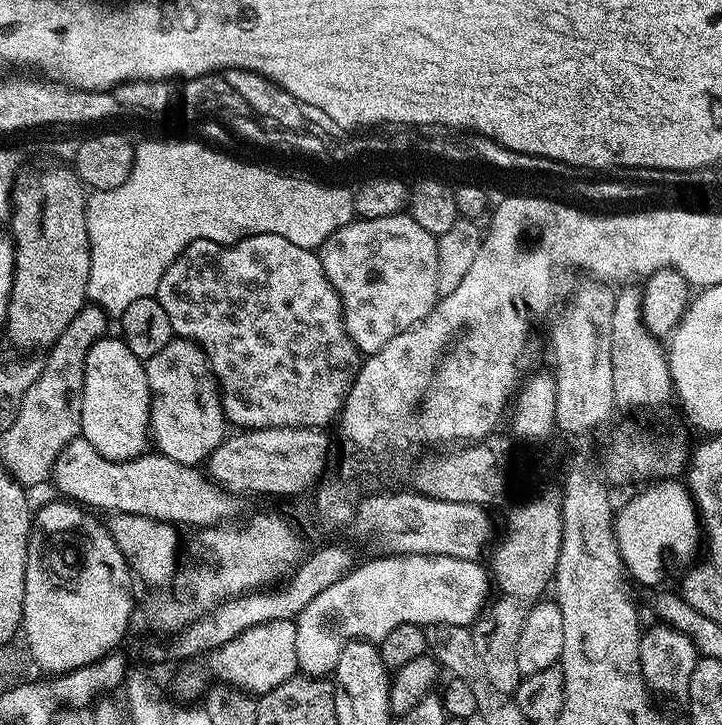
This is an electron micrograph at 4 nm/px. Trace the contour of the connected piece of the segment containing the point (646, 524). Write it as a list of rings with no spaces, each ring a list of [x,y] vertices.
[[[676,478],[652,482],[645,492],[619,505],[615,513],[616,541],[624,559],[624,567],[631,579],[640,584],[660,580],[664,576],[664,555],[692,556],[702,544],[702,525],[696,511],[696,502],[687,487]]]

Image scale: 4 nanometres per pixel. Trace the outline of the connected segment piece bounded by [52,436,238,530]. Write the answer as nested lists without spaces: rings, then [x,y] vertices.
[[[81,436],[67,443],[55,460],[52,482],[61,495],[100,512],[138,514],[173,526],[197,524],[200,530],[231,521],[238,504],[237,497],[225,492],[199,467],[179,464],[157,452],[132,460],[106,459]]]

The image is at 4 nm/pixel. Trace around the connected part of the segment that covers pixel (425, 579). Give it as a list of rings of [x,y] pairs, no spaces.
[[[380,554],[377,560],[360,563],[334,586],[328,586],[295,618],[298,638],[298,669],[306,676],[327,677],[335,673],[338,654],[351,640],[378,642],[397,626],[450,625],[469,627],[480,619],[490,600],[490,574],[479,559],[463,560],[449,556],[394,556]]]

